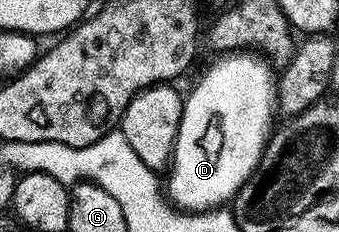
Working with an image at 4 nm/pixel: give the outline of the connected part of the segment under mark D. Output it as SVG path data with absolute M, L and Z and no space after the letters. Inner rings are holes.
M238 50L233 54L222 54L219 55L217 59L218 61L195 82L194 89L191 90L190 96L188 92L182 106L182 117L180 118L180 126L178 127L178 137L174 143L174 155L172 157L172 163L168 168L168 173L170 172L168 196L169 199L182 210L209 210L233 201L234 195L245 186L250 176L257 171L258 165L261 164L263 160L268 141L272 136L272 127L270 128L270 123L274 120L274 112L276 116L276 72L273 72L275 69L271 67L261 55L251 54L246 50Z

